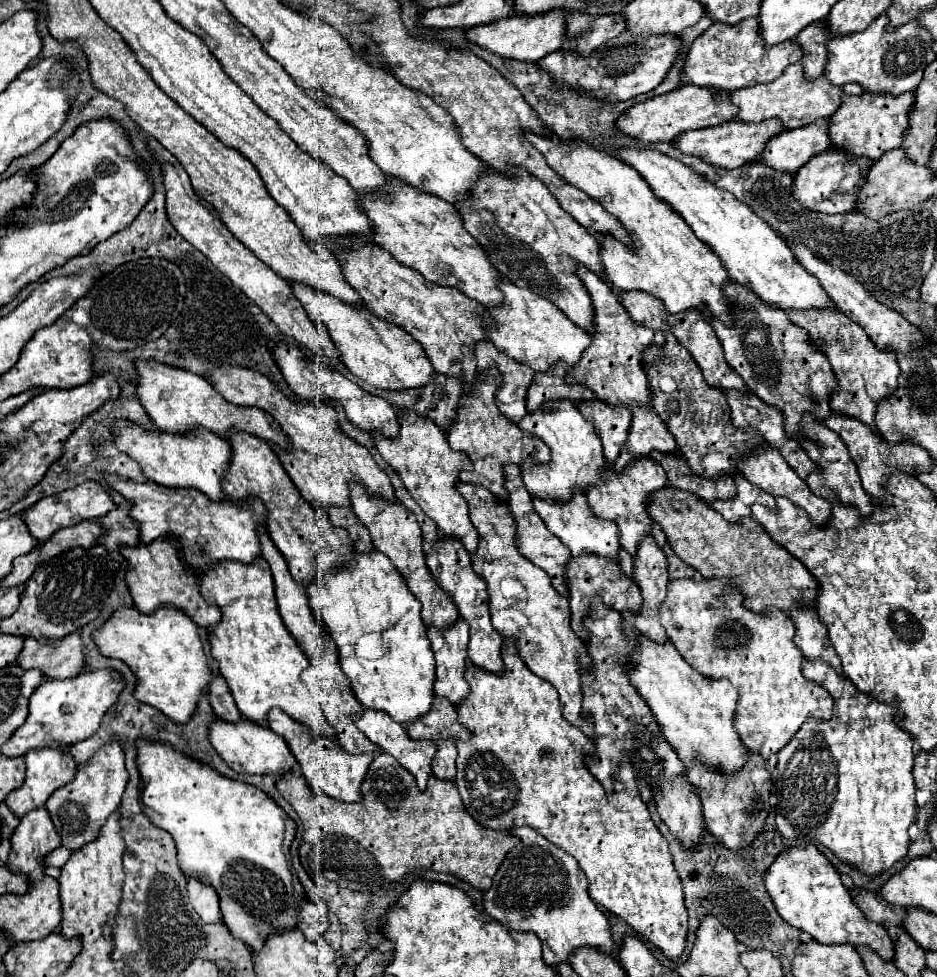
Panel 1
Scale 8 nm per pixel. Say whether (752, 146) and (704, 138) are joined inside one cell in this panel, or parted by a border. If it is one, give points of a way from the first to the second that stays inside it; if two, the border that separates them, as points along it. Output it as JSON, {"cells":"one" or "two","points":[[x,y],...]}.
{"cells":"one","points":[[752,148]]}

